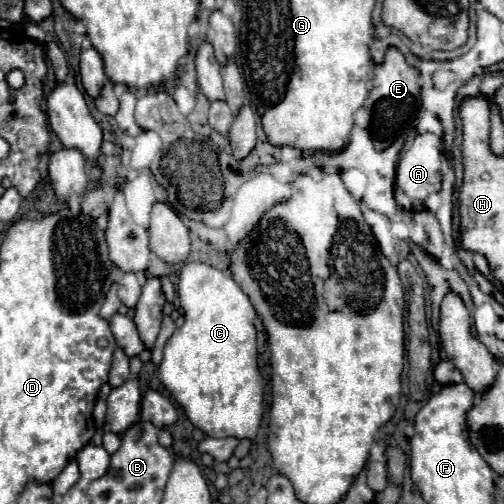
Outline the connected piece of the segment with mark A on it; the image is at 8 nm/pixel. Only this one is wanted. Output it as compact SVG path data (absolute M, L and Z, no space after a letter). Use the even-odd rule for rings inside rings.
M434 133L416 135L410 147L400 155L396 185L412 199L424 201L440 189L440 147L442 139Z

